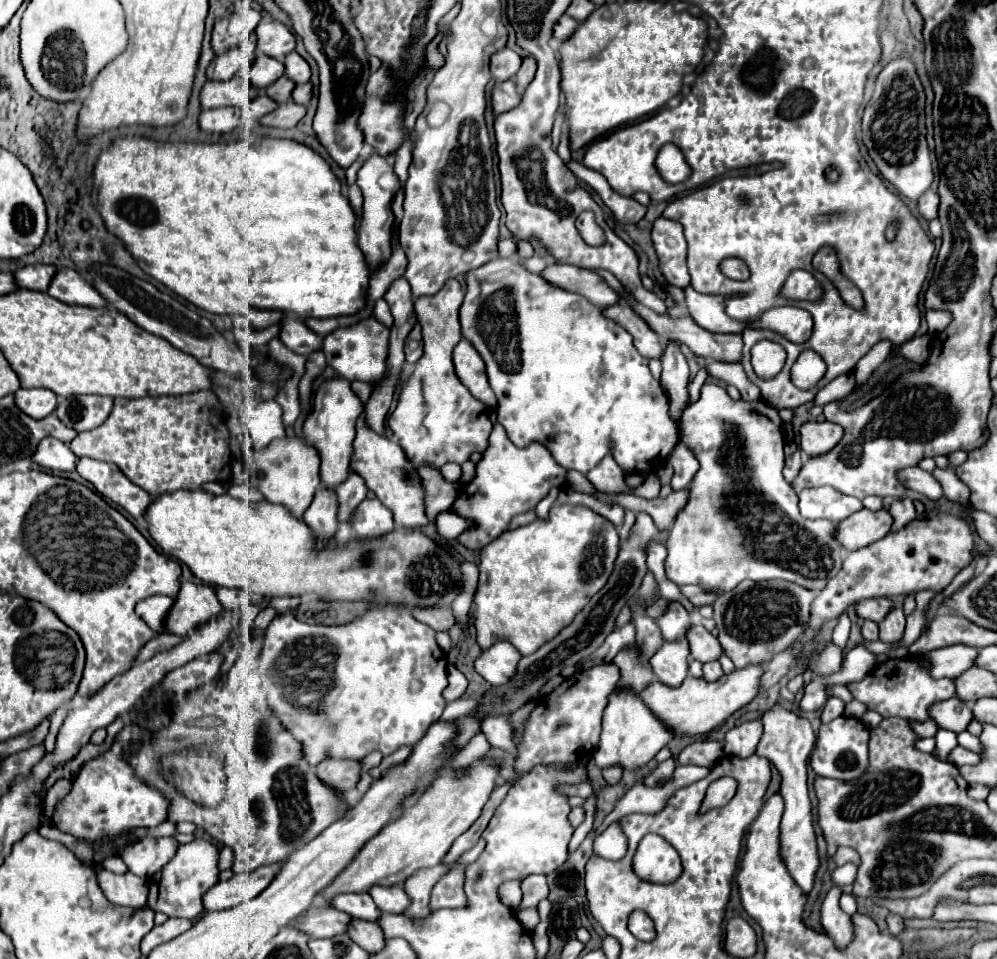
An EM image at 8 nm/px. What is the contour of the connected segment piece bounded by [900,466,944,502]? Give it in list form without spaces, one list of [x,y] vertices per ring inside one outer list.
[[[914,466],[914,468],[906,468],[904,472],[900,472],[900,476],[904,476],[904,482],[906,482],[906,488],[908,490],[914,490],[914,492],[920,492],[924,494],[928,500],[940,500],[944,494],[942,494],[942,486],[940,482],[926,470]]]

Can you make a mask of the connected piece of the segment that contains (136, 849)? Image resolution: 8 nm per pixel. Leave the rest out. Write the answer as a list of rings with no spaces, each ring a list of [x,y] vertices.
[[[146,836],[124,846],[120,858],[132,874],[140,878],[150,878],[176,854],[176,848],[178,844],[172,844],[172,838]]]

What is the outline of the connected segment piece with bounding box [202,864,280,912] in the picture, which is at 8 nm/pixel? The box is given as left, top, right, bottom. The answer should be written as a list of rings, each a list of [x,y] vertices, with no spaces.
[[[280,864],[262,866],[250,874],[246,874],[246,872],[234,874],[230,880],[214,884],[202,896],[204,912],[228,910],[228,908],[234,908],[238,904],[252,900],[252,896],[258,896],[266,888],[268,880],[272,880],[272,876],[276,876],[278,870],[280,870]]]

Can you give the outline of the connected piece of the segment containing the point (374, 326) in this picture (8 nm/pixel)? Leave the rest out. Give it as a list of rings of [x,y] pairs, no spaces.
[[[370,316],[366,320],[360,320],[358,324],[332,330],[324,338],[322,350],[326,354],[328,364],[336,370],[338,376],[344,376],[348,380],[366,380],[366,382],[378,384],[380,376],[384,376],[386,372],[388,336],[390,336],[390,330],[384,324],[380,324],[374,316]]]

